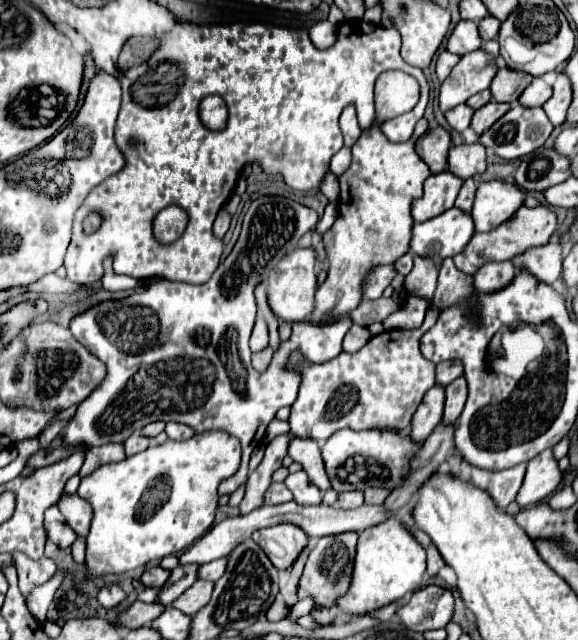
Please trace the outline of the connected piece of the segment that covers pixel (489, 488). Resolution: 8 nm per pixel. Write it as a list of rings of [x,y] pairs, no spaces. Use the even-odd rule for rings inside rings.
[[[523,463],[507,471],[479,471],[477,467],[471,469],[471,481],[477,487],[485,489],[501,509],[505,509],[511,501],[515,501],[521,489],[523,475],[525,475]]]

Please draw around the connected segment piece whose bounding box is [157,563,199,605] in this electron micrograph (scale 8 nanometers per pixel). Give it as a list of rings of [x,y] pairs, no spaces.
[[[189,563],[189,565],[179,565],[171,571],[169,581],[161,587],[157,601],[163,605],[171,605],[183,591],[187,591],[195,581],[199,579],[199,565]]]

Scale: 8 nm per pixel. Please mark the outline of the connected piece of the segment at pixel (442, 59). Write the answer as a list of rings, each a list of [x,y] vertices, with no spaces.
[[[441,51],[437,57],[437,77],[439,81],[445,81],[445,77],[451,73],[451,69],[457,65],[459,57],[449,53],[449,51]]]

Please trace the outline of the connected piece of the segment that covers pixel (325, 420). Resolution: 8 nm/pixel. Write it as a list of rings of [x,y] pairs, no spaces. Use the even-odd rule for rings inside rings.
[[[431,307],[427,311],[427,317],[419,329],[403,329],[399,331],[399,339],[393,339],[389,331],[383,331],[381,335],[375,335],[369,339],[367,345],[363,345],[357,353],[345,353],[341,351],[335,359],[319,365],[307,365],[303,367],[303,381],[299,387],[299,395],[295,403],[291,405],[291,433],[301,439],[315,439],[319,443],[327,441],[335,431],[349,427],[355,431],[363,429],[383,429],[383,427],[395,427],[401,431],[407,431],[411,427],[411,419],[415,409],[419,407],[423,395],[435,385],[435,363],[427,361],[419,349],[423,333],[427,333],[435,321],[439,311]]]

